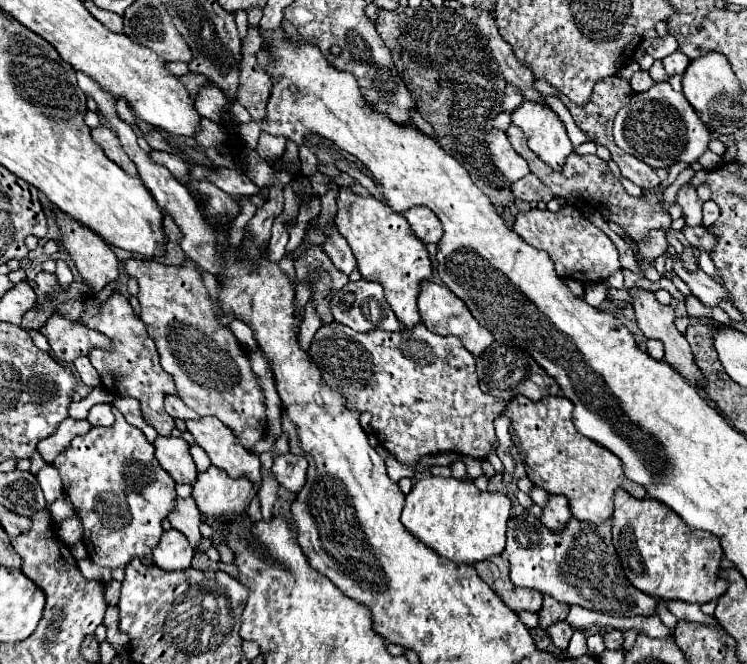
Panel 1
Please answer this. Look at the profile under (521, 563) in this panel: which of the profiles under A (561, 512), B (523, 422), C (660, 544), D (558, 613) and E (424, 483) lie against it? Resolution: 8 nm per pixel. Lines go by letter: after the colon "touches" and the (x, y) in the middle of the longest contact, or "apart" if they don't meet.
A: touches (552, 530)
B: touches (590, 522)
C: touches (623, 567)
D: touches (556, 600)
E: touches (506, 533)

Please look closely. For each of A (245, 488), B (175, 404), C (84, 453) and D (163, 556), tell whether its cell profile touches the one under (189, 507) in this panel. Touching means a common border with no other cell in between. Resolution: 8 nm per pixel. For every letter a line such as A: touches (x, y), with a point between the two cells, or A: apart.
A: touches (196, 505)
B: apart
C: touches (174, 507)
D: touches (185, 536)

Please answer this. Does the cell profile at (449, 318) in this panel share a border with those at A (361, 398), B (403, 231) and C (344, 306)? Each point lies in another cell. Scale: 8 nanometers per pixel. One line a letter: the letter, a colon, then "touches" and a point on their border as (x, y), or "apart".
A: touches (450, 335)
B: touches (417, 297)
C: apart

